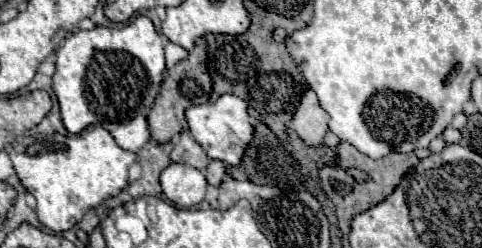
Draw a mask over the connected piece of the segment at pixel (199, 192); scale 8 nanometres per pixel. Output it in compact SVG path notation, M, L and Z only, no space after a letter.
M170 163L160 175L164 195L176 207L194 207L204 201L208 181L200 169L184 163Z

